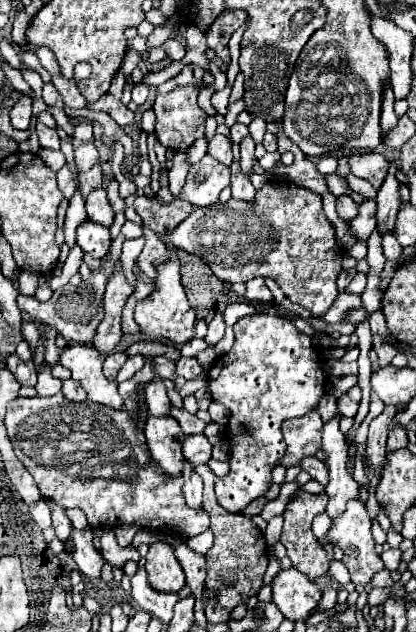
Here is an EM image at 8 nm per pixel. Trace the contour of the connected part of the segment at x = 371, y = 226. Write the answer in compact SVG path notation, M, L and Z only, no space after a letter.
M366 201L362 203L360 213L350 221L350 233L358 241L368 241L374 229L376 229L376 201Z

